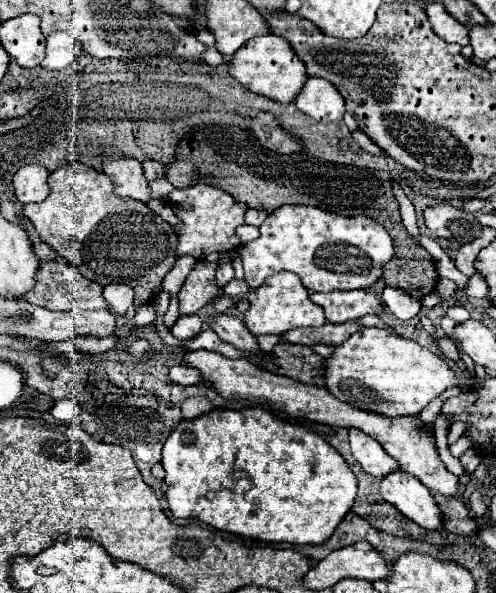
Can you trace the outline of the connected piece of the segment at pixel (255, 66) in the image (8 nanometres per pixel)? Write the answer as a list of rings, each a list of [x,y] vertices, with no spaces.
[[[264,35],[264,37],[250,39],[242,49],[238,49],[238,53],[232,55],[230,75],[236,77],[248,91],[270,97],[284,105],[292,103],[298,89],[302,89],[304,83],[308,81],[306,65],[298,59],[292,45],[278,35]]]

